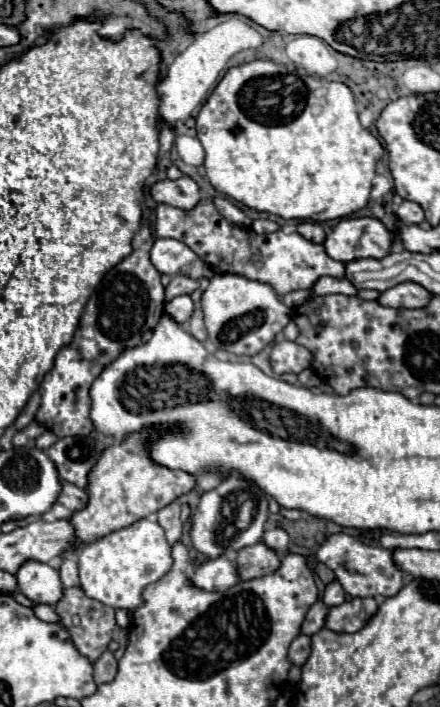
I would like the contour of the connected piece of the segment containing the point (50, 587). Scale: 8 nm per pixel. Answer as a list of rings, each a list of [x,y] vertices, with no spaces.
[[[28,560],[20,566],[18,588],[24,596],[28,596],[36,604],[56,604],[62,598],[62,582],[58,570],[44,562]]]

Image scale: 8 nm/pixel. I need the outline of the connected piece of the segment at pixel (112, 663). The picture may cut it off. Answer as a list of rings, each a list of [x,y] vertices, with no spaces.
[[[106,650],[94,664],[94,680],[96,684],[110,682],[116,676],[116,672],[118,672],[118,660],[114,658],[114,652]]]

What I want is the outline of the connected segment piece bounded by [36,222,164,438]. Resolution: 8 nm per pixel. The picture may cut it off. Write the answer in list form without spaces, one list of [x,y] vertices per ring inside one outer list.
[[[144,222],[132,238],[132,254],[106,272],[84,306],[72,342],[58,352],[54,368],[44,376],[38,388],[42,404],[36,420],[60,438],[88,436],[94,430],[90,424],[90,384],[94,382],[94,376],[98,376],[106,364],[112,364],[126,348],[142,344],[142,336],[154,330],[164,314],[164,286],[160,282],[160,272],[150,262],[154,240],[150,222]]]

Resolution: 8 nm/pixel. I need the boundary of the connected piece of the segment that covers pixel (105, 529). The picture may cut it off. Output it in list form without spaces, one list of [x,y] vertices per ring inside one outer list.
[[[146,428],[146,432],[134,432],[120,444],[104,450],[98,464],[90,472],[88,506],[80,512],[74,512],[70,518],[80,544],[94,542],[114,530],[126,528],[146,518],[176,498],[188,494],[196,486],[194,474],[162,468],[150,460],[150,452],[146,452],[146,436],[158,436],[158,432],[162,432],[162,428]]]

